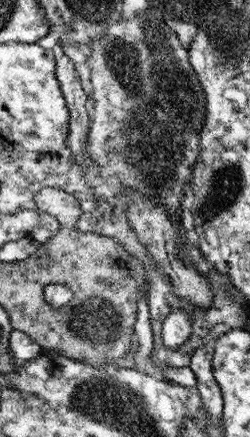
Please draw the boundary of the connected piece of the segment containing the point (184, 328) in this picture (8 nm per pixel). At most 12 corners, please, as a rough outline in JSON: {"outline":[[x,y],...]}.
{"outline":[[185,306],[166,318],[162,339],[175,351],[188,340],[197,310]]}

